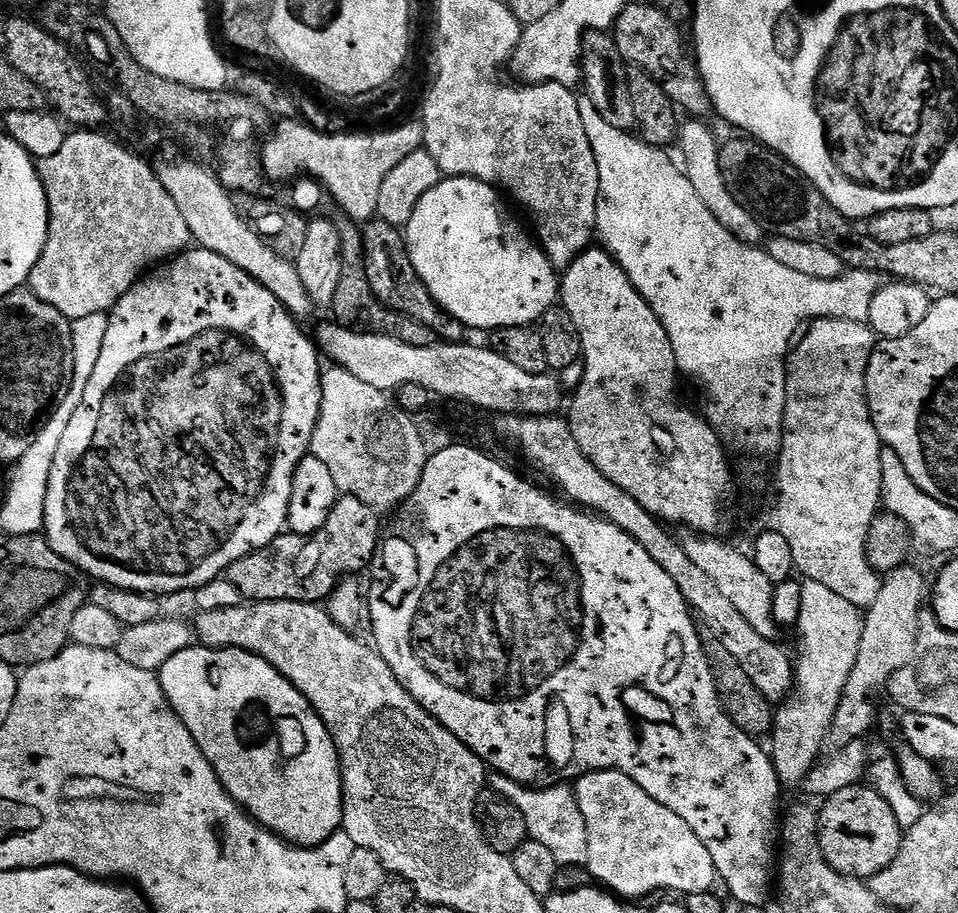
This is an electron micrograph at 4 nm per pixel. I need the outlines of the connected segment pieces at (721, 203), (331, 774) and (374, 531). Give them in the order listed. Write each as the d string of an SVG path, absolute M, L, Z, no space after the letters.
M688 118L685 121L685 124L683 121L678 128L678 149L680 148L681 154L684 155L682 168L688 181L693 186L694 192L705 203L706 208L714 214L714 218L717 218L718 222L721 222L722 226L726 226L740 241L744 244L759 245L765 239L765 229L730 194L721 172L718 139L716 140L715 134L707 128L709 125L705 121L695 118Z
M193 646L174 654L174 658L170 658L170 662L166 662L160 667L158 675L169 708L174 709L180 721L186 726L186 730L190 730L194 742L198 742L198 750L202 750L202 754L206 754L210 766L214 766L214 770L218 774L222 786L230 794L230 798L234 798L256 823L261 824L263 828L267 828L280 839L295 844L297 848L317 848L319 844L330 839L333 834L341 831L344 822L344 780L340 776L340 756L336 753L332 735L326 730L322 718L318 718L318 714L310 706L308 699L286 677L278 674L278 670L274 670L274 666L270 666L261 656L256 656L253 652L247 652L241 648Z
M341 495L330 510L330 518L312 536L281 534L262 550L238 558L226 570L226 579L238 586L241 597L248 602L306 602L327 601L341 580L369 567L382 543L381 517L376 509L358 502L358 498Z

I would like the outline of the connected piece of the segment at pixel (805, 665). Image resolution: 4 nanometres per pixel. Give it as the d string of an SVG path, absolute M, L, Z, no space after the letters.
M804 580L801 588L802 609L796 627L800 634L800 652L794 664L794 691L775 709L770 733L772 764L785 789L799 787L823 753L842 690L857 661L865 617L860 608L820 582Z

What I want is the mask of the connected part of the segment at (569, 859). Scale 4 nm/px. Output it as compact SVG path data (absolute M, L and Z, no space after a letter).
M496 774L491 777L490 788L504 799L510 800L514 806L518 806L518 810L522 810L522 818L526 818L529 837L542 842L542 846L546 846L546 850L554 854L557 865L587 865L586 818L582 818L582 810L578 810L576 793L567 783L533 790L510 778Z

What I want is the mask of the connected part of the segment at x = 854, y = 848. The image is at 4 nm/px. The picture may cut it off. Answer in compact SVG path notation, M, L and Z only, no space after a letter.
M867 783L846 786L846 790L838 790L838 794L827 797L820 808L819 840L825 861L838 874L863 882L871 881L894 858L900 849L902 829L895 817L891 804L884 801Z

